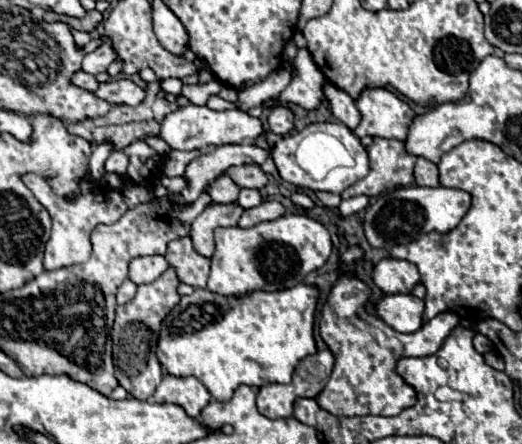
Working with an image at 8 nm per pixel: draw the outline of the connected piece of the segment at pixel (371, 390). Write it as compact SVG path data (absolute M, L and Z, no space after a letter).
M350 247L342 253L342 277L332 287L328 303L322 311L320 335L328 349L334 353L336 365L330 381L320 391L316 401L322 409L338 417L394 417L416 403L416 391L396 373L396 361L400 357L424 357L436 353L448 333L458 325L458 317L450 311L436 315L430 321L430 335L402 335L394 331L382 319L366 311L370 289L354 277L354 261L362 255L364 251L360 247Z

